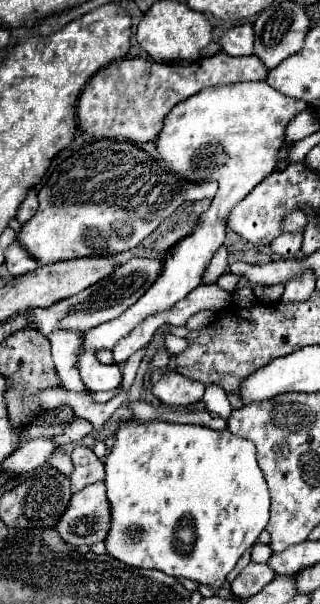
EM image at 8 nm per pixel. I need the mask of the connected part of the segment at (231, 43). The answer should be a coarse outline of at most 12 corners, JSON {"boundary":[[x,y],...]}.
{"boundary":[[251,24],[235,26],[221,38],[223,52],[251,56],[255,30]]}

